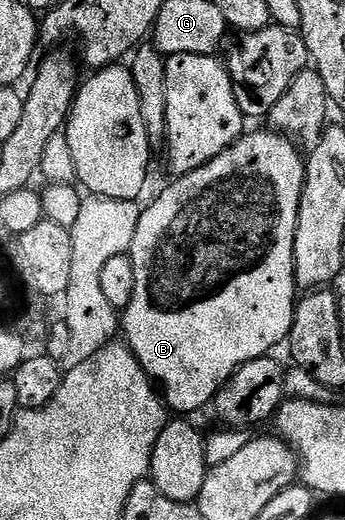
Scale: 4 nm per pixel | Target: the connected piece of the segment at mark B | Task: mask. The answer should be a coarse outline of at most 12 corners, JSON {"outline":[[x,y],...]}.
{"outline":[[244,134],[142,208],[121,335],[175,413],[291,334],[307,168]]}

